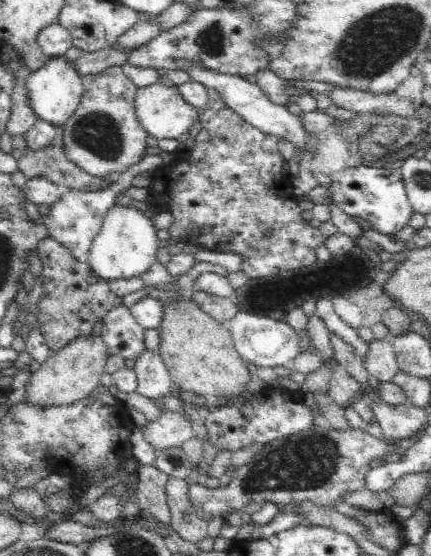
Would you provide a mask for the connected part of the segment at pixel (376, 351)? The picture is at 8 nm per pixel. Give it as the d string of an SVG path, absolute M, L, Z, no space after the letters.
M388 339L375 340L369 343L369 351L367 359L364 361L365 370L383 382L391 382L397 375L399 365L397 364L396 353Z

